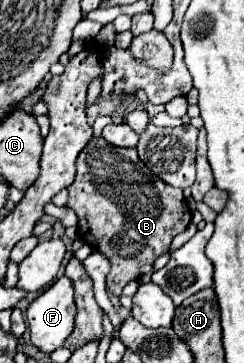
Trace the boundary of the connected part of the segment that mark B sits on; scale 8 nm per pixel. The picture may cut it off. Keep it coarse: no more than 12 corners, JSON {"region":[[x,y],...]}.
{"region":[[101,136],[69,208],[107,290],[153,272],[191,222],[183,190]]}

